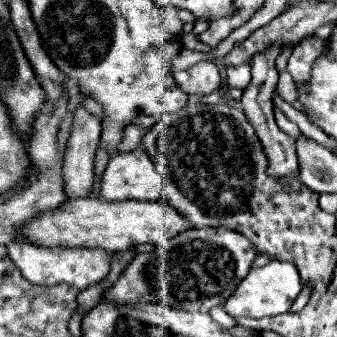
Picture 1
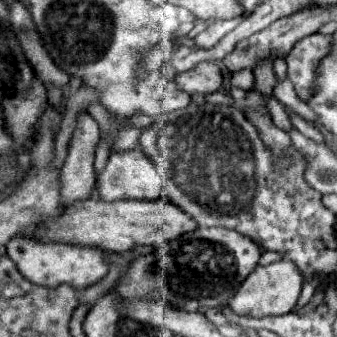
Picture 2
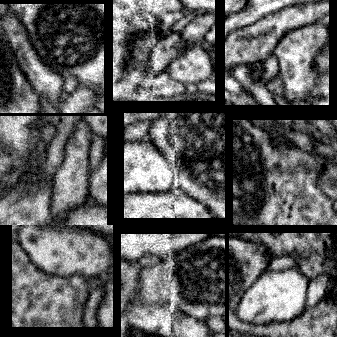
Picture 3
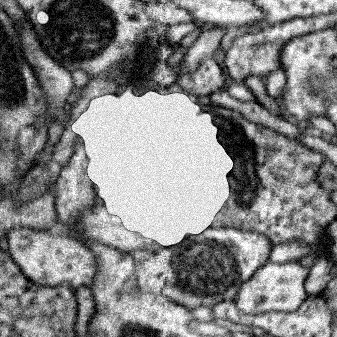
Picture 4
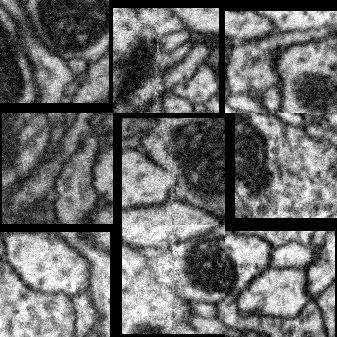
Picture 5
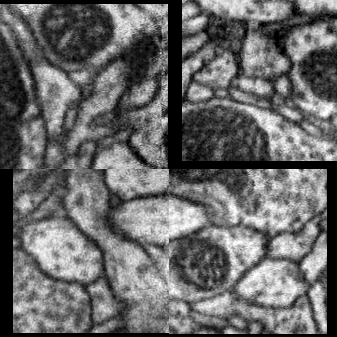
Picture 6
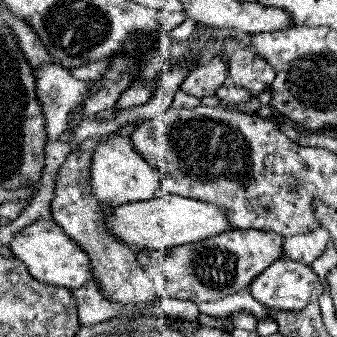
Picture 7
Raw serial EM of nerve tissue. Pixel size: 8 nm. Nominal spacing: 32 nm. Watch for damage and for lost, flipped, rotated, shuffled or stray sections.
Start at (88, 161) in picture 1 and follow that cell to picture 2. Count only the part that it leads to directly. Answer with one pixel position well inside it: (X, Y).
(78, 183)

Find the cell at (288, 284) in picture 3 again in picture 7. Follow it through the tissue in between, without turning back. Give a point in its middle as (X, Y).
(288, 285)

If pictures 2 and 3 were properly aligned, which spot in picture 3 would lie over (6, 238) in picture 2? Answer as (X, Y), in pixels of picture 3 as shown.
(17, 228)

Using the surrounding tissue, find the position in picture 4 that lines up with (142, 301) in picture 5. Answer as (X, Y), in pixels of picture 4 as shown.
(133, 304)

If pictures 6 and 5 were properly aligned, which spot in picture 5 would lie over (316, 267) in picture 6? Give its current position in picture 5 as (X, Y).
(324, 276)

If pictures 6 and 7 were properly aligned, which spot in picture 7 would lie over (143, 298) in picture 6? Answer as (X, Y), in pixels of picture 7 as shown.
(131, 303)

